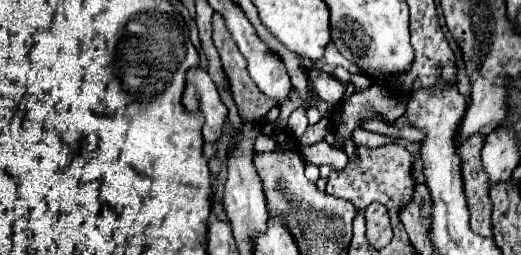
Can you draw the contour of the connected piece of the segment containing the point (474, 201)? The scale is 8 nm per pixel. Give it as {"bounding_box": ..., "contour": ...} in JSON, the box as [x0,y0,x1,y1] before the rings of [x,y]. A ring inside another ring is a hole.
{"bounding_box":[460,134,492,236],"contour":[[[474,134],[470,140],[466,138],[460,144],[460,156],[462,156],[462,176],[464,176],[464,192],[468,198],[468,210],[470,210],[470,226],[480,236],[492,236],[492,202],[488,196],[488,174],[480,160],[480,150],[484,146],[484,136]]]}

